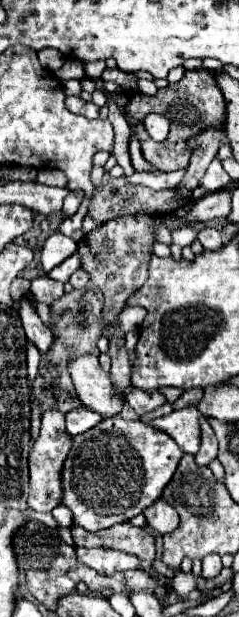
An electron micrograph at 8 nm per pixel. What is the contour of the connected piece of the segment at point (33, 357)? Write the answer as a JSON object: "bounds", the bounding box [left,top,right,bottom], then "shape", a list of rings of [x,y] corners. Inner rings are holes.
{"bounds":[27,341,41,381],"shape":[[[27,341],[27,371],[29,371],[29,381],[33,381],[33,377],[37,375],[39,357],[41,357],[41,353],[35,349],[35,345],[31,341]]]}

